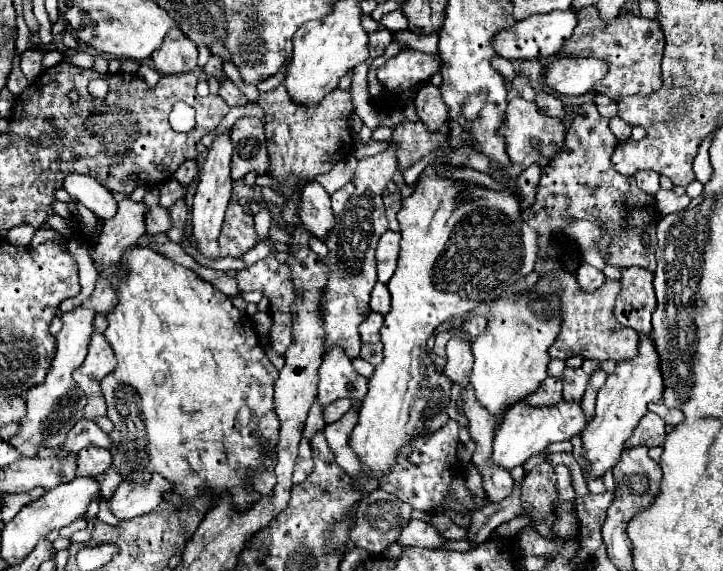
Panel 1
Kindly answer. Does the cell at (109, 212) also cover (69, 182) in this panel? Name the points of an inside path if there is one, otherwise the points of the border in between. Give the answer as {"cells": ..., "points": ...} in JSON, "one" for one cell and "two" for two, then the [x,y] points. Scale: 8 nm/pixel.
{"cells":"one","points":[[89,199]]}

